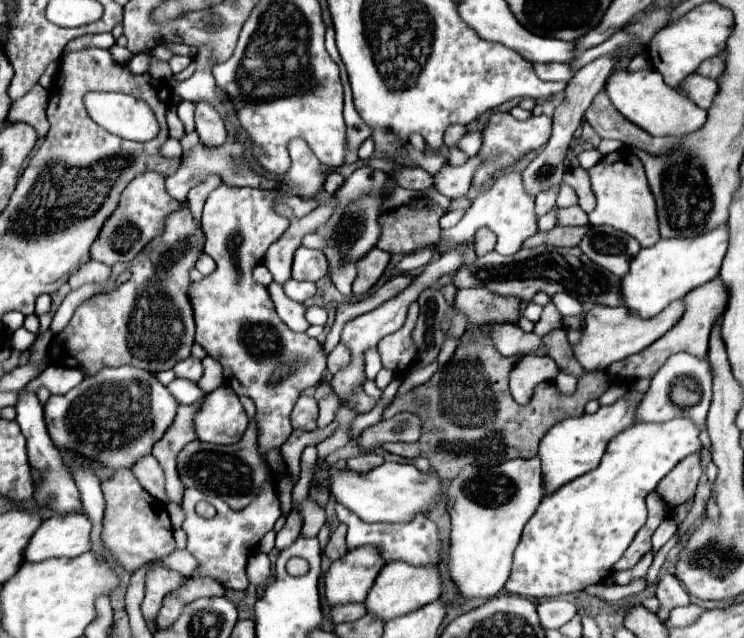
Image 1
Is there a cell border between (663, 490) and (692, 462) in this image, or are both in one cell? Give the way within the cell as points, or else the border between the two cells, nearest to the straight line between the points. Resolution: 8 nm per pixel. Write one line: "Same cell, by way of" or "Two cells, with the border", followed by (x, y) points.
Same cell, by way of (680, 476)

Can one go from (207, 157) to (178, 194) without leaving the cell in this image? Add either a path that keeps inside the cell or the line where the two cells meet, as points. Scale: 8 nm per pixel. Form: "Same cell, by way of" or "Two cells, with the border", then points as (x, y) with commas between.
Same cell, by way of (177, 184)

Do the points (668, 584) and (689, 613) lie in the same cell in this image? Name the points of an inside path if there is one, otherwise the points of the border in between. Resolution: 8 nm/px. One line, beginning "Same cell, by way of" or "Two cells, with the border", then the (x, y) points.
Two cells, with the border (665, 623), (665, 621), (667, 621), (667, 619), (669, 618), (670, 612), (674, 608), (684, 607), (690, 604)

